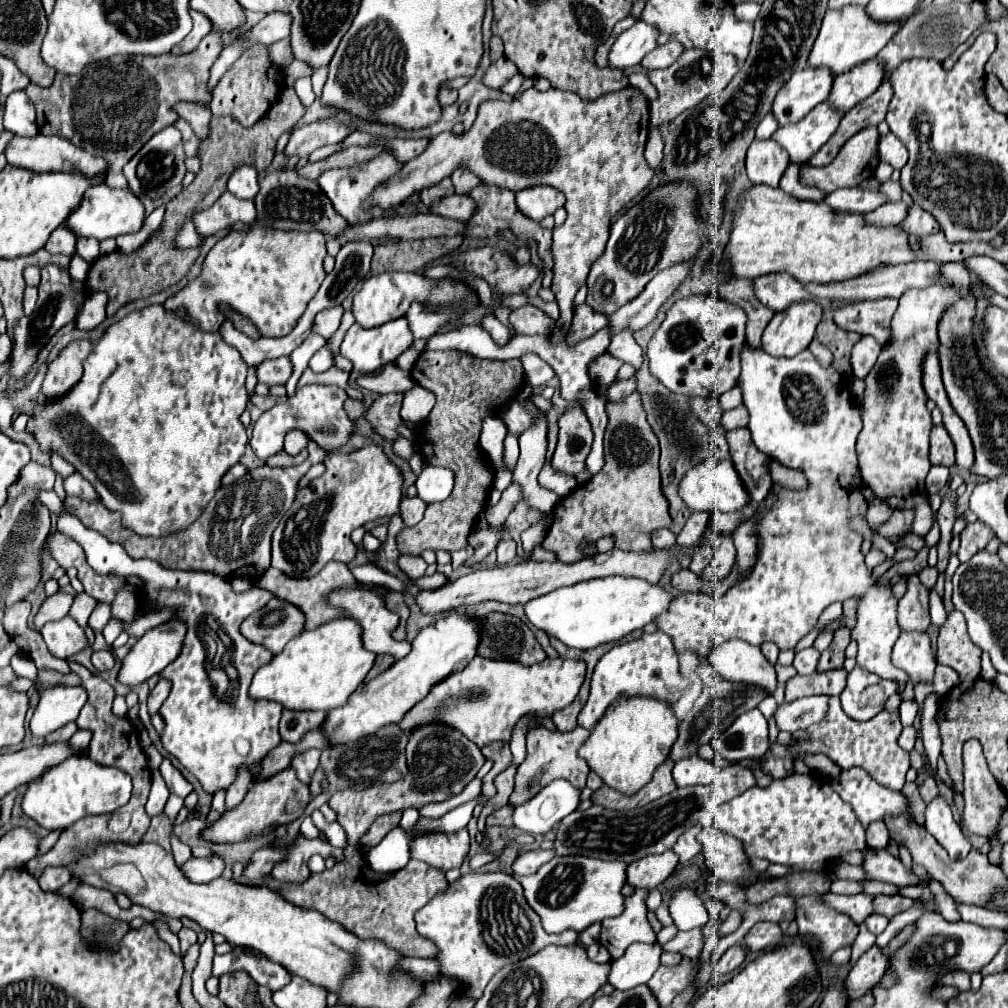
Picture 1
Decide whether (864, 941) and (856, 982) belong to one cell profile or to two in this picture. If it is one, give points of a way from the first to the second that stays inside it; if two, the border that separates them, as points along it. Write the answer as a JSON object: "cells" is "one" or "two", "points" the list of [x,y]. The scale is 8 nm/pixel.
{"cells":"two","points":[[853,966],[859,961],[859,958],[865,952],[867,952],[869,948],[871,948],[871,946],[875,945]]}

